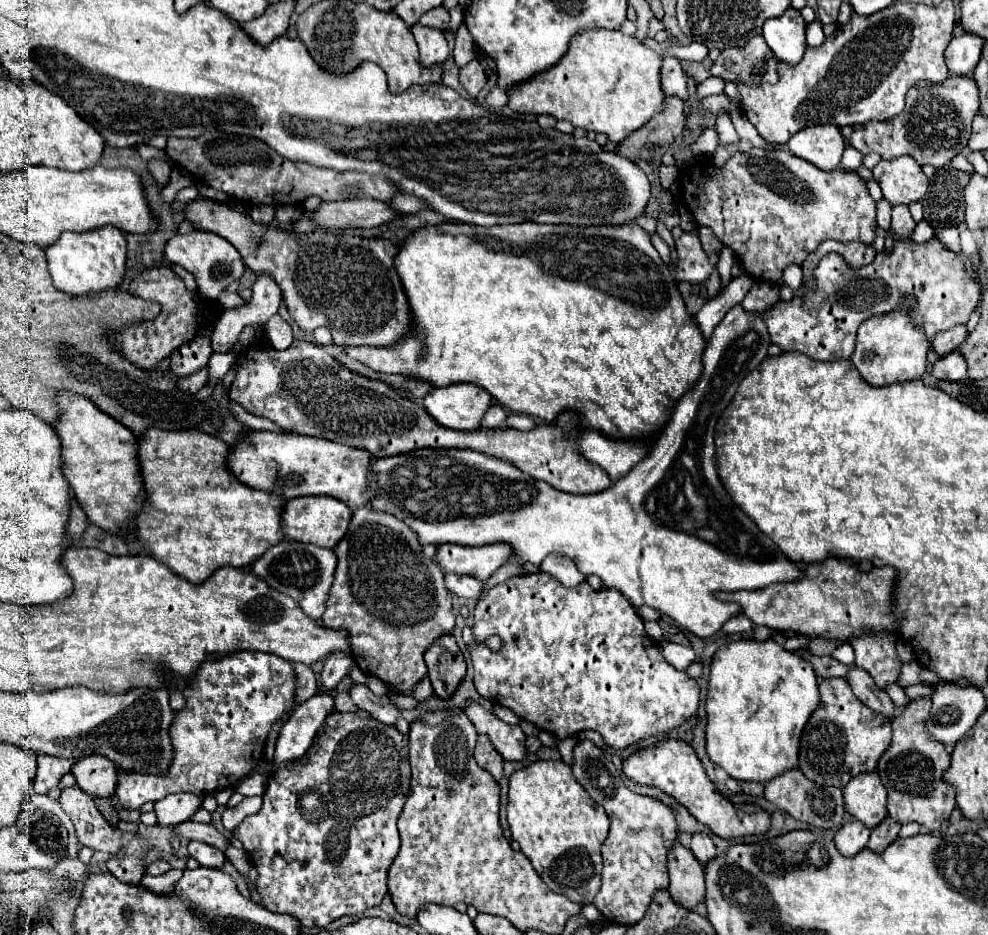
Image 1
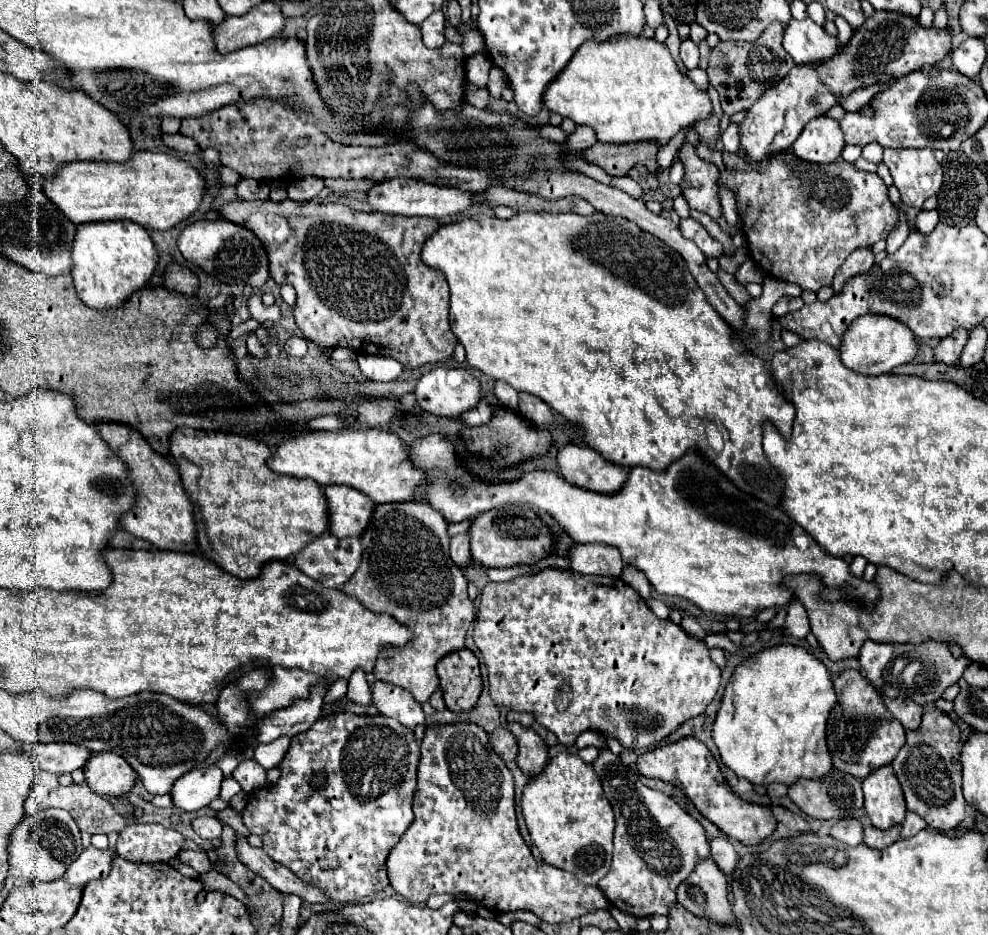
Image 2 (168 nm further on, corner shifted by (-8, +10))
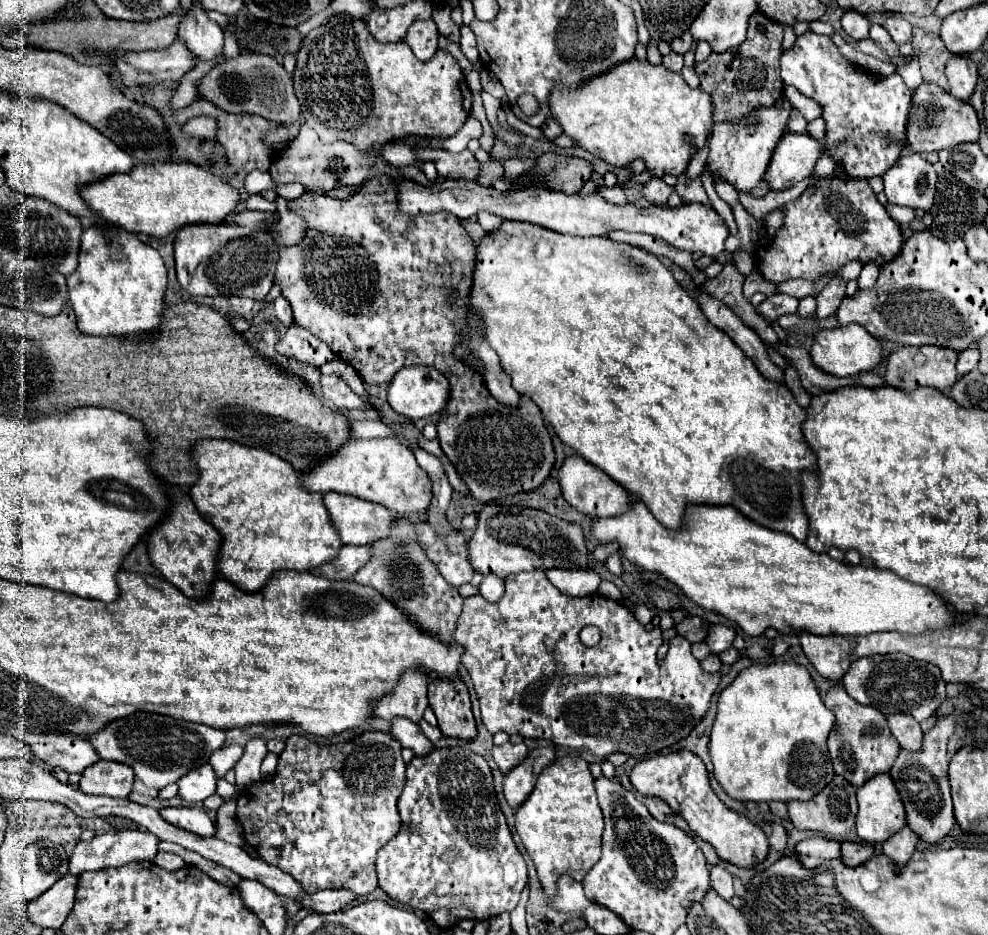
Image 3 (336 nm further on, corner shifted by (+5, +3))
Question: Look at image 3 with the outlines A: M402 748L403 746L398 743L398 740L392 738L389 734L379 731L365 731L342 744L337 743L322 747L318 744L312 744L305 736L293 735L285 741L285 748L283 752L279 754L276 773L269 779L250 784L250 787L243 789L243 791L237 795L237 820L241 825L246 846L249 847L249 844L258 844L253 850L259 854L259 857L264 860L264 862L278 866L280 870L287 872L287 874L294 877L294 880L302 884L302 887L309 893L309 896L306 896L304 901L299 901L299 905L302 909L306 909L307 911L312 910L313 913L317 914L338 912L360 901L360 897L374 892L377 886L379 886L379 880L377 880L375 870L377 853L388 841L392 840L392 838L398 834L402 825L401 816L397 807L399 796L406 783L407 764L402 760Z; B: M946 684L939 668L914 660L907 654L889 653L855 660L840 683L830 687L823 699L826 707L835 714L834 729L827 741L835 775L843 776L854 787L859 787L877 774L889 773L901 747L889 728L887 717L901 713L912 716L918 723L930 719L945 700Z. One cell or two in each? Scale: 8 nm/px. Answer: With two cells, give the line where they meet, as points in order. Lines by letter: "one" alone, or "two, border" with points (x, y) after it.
A: two, border (309, 893), (326, 888), (350, 888), (359, 897)
B: two, border (838, 683), (853, 699), (862, 704), (876, 707), (886, 717)

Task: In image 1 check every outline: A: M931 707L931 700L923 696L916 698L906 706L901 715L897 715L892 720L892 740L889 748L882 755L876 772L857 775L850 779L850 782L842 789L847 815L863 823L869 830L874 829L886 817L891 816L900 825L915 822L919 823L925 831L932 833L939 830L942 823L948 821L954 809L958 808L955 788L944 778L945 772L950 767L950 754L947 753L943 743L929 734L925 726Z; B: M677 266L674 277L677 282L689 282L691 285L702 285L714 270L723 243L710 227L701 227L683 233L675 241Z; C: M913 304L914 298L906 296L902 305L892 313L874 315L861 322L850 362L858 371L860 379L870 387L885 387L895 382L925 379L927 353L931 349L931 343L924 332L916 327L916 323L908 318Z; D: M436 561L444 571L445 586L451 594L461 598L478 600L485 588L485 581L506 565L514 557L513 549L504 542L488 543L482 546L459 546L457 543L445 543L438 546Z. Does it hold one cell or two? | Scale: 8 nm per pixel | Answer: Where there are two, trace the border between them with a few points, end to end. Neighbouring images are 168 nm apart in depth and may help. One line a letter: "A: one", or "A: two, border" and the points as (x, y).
A: two, border (875, 772), (878, 774), (886, 791), (885, 806), (888, 815)
B: two, border (697, 229), (697, 236), (702, 250), (714, 261)
C: one
D: two, border (444, 572), (457, 572), (461, 575), (474, 576), (484, 581)

